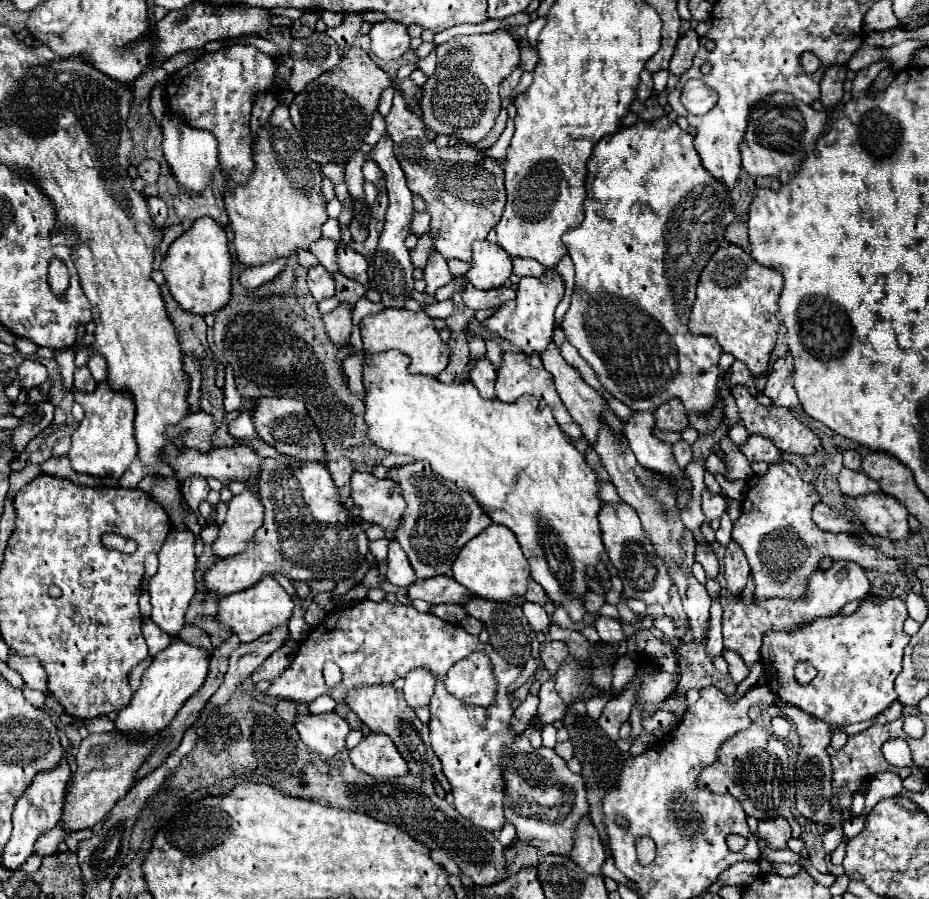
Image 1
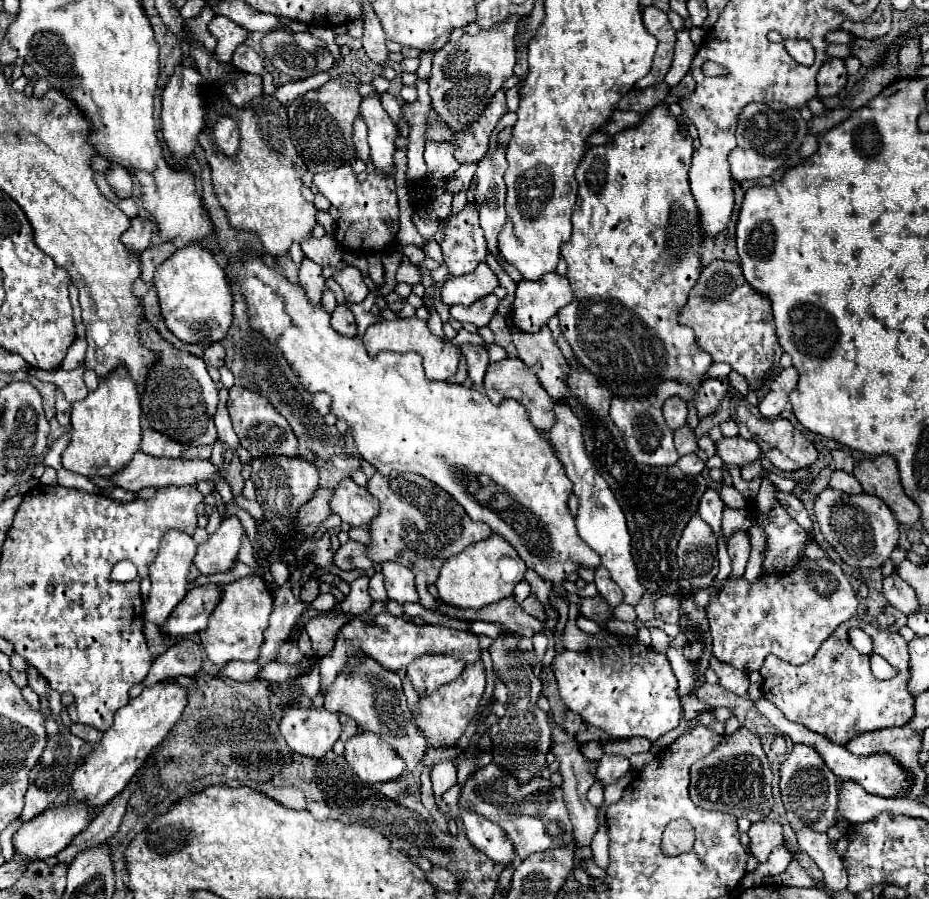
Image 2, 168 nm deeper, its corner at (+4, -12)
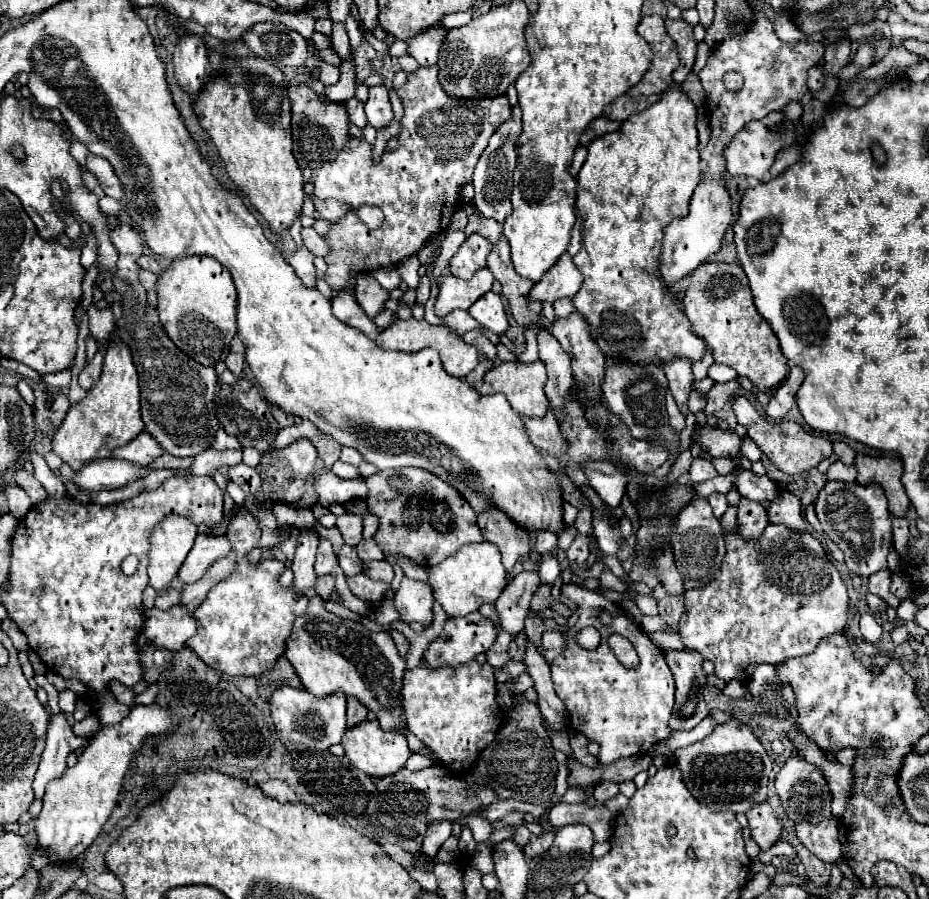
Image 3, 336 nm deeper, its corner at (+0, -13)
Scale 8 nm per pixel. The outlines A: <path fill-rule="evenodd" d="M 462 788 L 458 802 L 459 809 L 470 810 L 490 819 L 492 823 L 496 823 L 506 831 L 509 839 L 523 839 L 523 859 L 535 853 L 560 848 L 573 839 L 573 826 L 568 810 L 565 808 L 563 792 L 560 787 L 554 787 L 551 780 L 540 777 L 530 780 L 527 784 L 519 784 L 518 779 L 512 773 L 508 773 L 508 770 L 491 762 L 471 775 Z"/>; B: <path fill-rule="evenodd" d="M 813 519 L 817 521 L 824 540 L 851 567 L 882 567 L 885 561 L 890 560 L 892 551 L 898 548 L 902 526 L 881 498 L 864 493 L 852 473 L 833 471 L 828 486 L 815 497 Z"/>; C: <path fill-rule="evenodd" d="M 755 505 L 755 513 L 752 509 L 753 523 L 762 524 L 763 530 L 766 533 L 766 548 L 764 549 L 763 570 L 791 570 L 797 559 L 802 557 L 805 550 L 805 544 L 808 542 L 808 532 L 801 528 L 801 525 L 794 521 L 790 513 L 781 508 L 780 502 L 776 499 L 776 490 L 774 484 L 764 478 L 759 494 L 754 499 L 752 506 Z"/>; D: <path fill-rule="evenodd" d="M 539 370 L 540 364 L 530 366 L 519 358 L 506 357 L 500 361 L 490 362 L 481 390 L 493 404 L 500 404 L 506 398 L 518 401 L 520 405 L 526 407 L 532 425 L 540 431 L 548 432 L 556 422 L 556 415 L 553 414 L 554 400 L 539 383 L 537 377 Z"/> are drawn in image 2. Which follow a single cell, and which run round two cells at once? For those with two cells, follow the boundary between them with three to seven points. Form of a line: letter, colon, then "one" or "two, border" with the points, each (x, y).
A: one
B: two, border (828, 486), (839, 491), (863, 493)
C: one
D: one

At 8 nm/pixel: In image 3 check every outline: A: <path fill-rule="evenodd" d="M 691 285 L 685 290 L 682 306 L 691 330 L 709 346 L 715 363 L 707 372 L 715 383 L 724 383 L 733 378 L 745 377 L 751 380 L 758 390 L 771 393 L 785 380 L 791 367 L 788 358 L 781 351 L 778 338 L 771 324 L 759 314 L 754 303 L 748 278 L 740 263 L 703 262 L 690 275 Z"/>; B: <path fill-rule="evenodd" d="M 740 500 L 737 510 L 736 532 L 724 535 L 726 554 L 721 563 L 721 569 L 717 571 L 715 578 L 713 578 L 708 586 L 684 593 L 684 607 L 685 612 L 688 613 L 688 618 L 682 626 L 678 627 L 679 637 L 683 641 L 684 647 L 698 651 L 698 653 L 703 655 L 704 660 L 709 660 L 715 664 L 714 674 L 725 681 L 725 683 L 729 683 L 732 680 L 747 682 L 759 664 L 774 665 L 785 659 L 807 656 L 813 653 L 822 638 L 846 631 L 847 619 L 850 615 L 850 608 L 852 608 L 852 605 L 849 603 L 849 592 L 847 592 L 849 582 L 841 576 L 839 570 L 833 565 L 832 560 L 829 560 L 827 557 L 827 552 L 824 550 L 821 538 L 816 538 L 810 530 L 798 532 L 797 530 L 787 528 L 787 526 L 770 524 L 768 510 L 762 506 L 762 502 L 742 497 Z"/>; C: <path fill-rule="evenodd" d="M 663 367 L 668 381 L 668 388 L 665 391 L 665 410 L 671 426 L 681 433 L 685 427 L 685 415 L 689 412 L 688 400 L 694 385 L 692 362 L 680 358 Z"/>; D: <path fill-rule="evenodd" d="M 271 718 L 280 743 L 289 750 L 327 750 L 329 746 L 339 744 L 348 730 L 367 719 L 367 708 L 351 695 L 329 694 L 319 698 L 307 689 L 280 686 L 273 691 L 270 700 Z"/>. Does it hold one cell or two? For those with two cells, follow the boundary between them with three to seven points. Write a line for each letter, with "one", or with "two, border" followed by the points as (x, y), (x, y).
A: two, border (715, 363), (728, 365), (738, 376)
B: two, border (769, 522), (762, 530), (760, 536), (754, 540), (746, 541), (737, 530)
C: two, border (668, 388), (673, 399), (672, 401), (684, 415)
D: two, border (346, 695), (345, 724), (347, 727)

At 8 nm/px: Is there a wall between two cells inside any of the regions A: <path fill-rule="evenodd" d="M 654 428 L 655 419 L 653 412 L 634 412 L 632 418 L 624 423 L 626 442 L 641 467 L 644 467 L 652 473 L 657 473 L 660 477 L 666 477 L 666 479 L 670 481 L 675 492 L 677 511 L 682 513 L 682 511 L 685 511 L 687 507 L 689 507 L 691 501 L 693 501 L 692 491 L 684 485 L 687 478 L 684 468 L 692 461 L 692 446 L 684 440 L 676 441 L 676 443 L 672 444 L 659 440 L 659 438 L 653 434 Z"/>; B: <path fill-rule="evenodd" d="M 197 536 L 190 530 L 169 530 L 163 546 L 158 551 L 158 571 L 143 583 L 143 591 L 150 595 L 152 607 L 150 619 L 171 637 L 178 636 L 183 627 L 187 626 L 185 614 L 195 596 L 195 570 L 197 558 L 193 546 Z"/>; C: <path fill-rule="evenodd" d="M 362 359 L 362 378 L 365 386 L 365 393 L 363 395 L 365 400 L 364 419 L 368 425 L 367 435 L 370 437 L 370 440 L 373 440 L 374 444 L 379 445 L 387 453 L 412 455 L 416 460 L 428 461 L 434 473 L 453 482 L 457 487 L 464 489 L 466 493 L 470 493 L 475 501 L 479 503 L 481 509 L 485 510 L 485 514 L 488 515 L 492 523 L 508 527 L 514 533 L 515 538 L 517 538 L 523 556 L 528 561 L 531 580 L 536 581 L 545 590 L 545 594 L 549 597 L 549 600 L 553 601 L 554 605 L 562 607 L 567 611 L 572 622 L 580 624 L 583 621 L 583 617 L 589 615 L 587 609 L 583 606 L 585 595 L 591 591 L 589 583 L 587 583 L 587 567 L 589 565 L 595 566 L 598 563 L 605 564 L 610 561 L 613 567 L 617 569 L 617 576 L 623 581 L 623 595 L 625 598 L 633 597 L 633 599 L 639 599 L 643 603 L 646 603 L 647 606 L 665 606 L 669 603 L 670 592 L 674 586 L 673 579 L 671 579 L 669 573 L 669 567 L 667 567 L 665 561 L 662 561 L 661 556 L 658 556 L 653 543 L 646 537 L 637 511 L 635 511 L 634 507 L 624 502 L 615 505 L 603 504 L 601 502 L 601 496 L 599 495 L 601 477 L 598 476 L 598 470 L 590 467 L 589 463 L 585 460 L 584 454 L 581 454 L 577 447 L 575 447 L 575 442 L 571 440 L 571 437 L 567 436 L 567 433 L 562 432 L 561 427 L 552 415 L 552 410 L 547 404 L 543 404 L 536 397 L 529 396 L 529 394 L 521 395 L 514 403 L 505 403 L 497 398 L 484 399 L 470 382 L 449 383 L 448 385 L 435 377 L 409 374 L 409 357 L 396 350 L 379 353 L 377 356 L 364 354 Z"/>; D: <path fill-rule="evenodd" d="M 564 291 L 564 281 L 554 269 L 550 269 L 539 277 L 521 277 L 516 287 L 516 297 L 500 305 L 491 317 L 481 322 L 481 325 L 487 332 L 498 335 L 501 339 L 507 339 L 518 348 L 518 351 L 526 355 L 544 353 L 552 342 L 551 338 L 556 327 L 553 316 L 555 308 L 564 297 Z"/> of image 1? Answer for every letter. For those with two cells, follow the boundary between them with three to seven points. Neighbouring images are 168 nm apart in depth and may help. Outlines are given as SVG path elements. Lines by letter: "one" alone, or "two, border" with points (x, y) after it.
A: two, border (672, 444), (672, 456), (683, 468)
B: one
C: two, border (604, 504), (598, 511), (597, 519), (604, 550), (610, 560)
D: one

